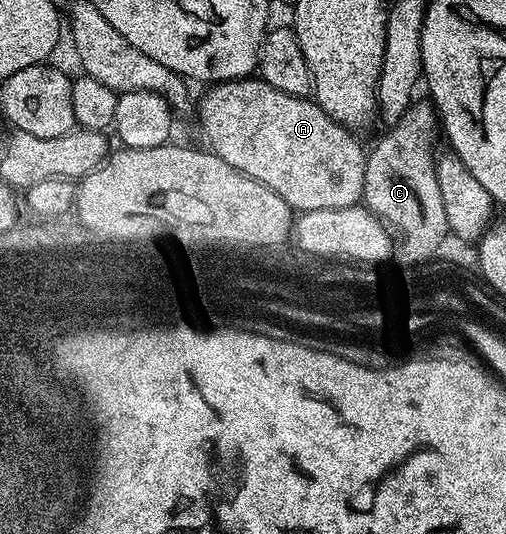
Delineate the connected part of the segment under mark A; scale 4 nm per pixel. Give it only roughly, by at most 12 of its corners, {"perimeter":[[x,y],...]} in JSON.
{"perimeter":[[253,75],[201,101],[208,148],[301,213],[362,200],[366,150]]}

